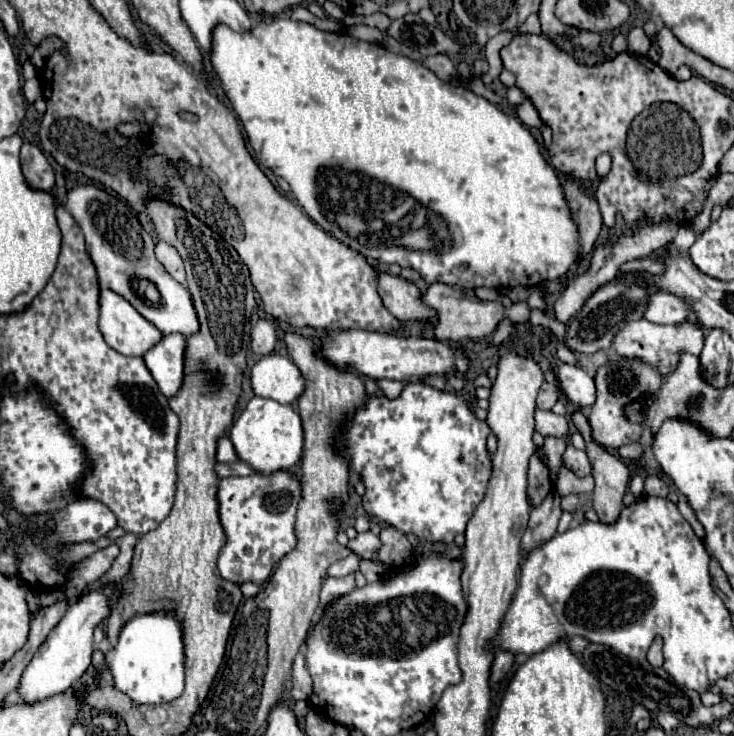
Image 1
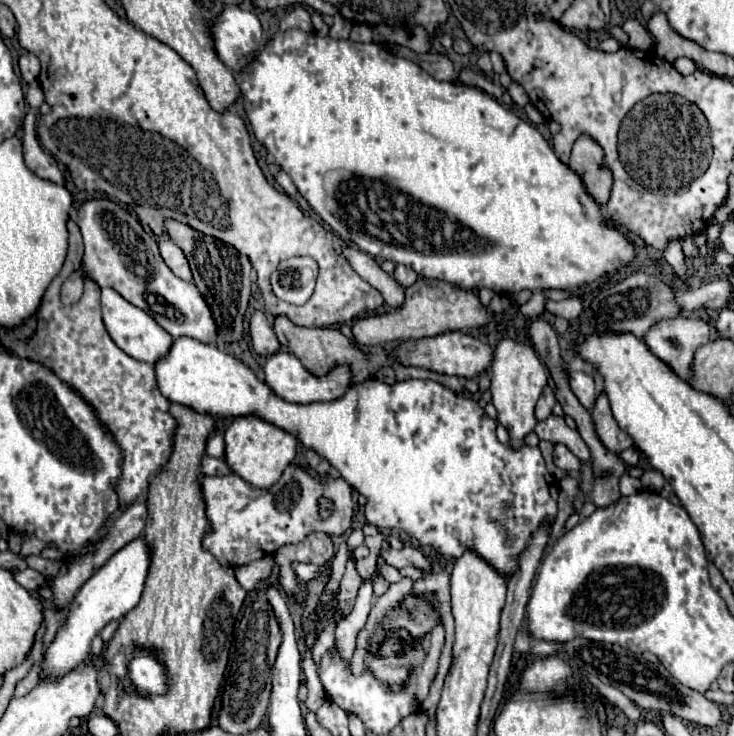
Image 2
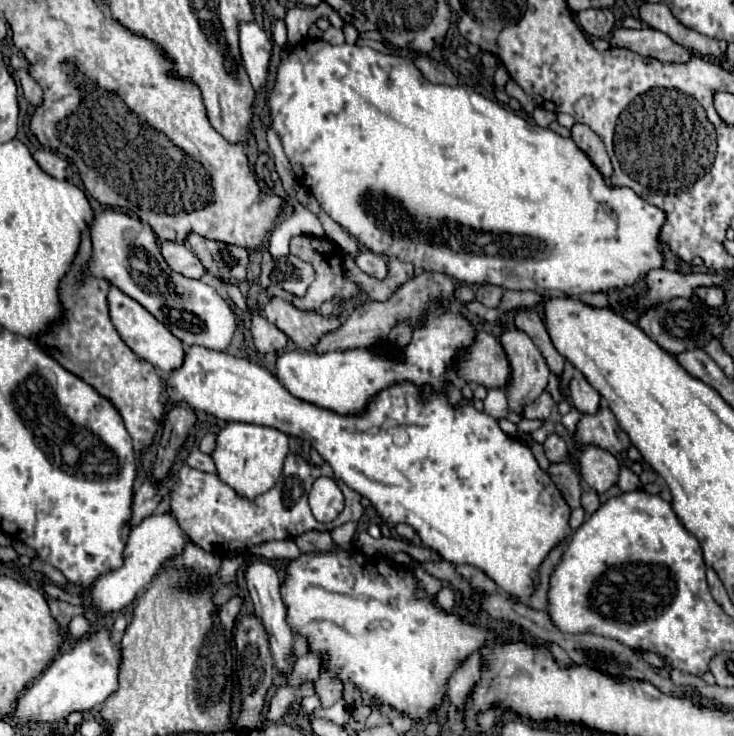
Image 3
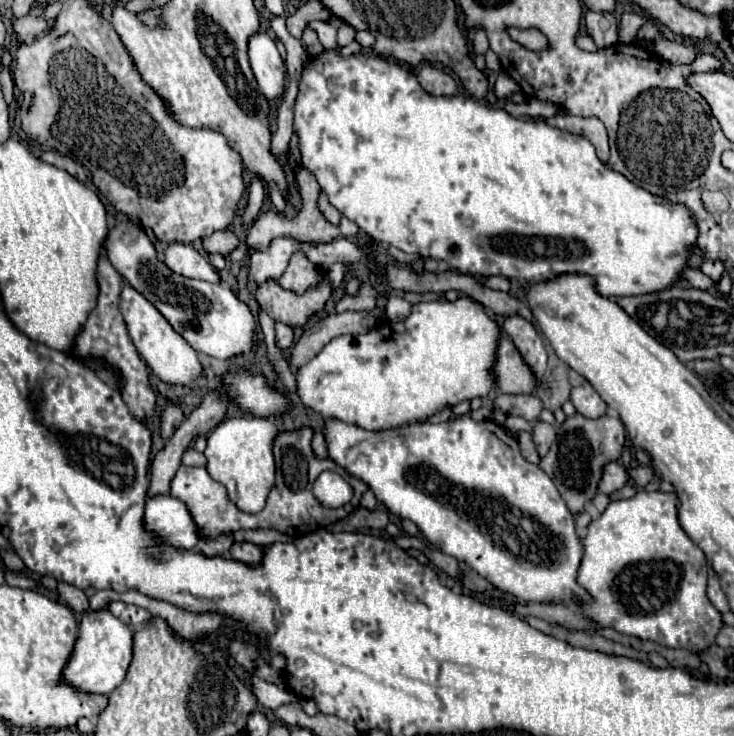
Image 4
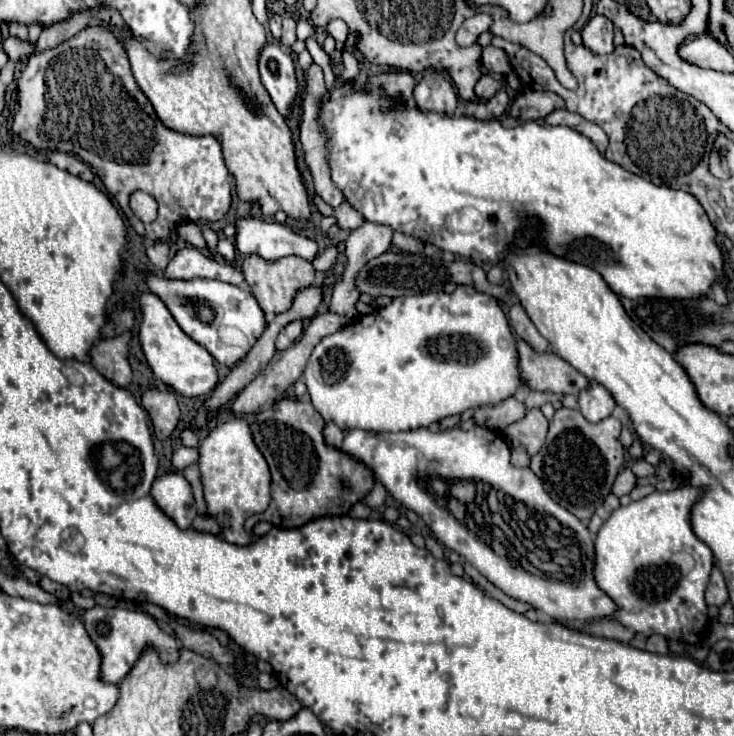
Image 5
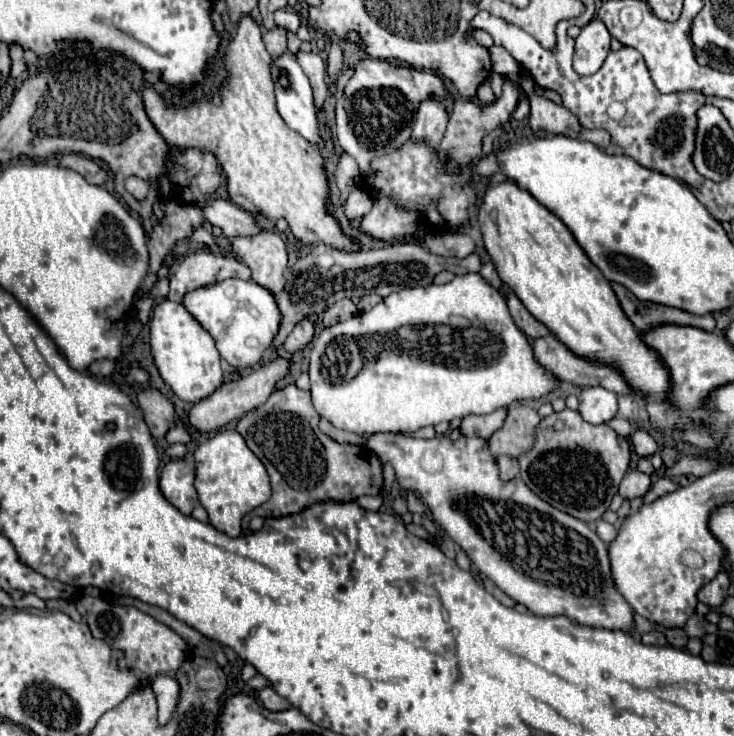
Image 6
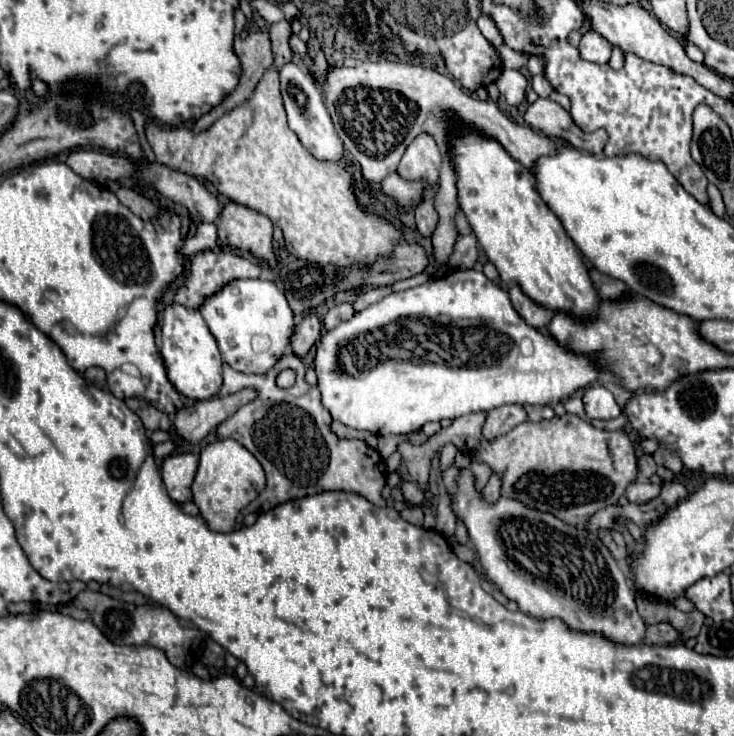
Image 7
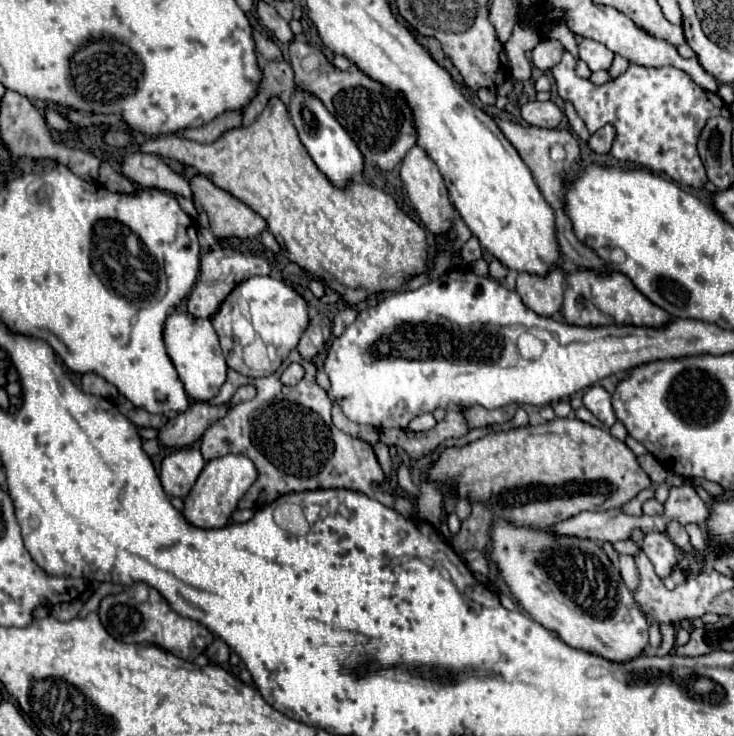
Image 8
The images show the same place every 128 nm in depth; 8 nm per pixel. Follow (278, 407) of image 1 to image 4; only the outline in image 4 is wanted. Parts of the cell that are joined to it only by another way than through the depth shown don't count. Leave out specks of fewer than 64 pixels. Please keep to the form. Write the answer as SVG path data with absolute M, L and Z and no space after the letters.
M236 416L220 422L208 436L208 446L204 456L208 460L208 474L226 486L228 500L236 504L242 512L256 514L266 506L266 498L274 484L274 456L272 456L272 436L276 434L276 424L266 418L256 416Z

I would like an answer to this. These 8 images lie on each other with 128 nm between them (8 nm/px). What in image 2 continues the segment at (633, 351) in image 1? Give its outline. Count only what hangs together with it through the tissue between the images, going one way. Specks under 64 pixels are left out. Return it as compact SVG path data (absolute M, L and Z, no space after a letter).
M676 316L656 322L644 336L644 342L682 380L690 380L694 352L698 344L706 344L710 338L712 336L708 322L688 316Z

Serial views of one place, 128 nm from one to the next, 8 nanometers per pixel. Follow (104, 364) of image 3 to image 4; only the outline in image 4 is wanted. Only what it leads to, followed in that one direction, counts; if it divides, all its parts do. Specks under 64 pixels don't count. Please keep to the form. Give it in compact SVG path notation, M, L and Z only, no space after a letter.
M106 250L100 252L100 262L98 262L98 284L100 284L100 294L98 294L98 306L90 312L88 316L88 322L84 324L82 332L78 334L76 338L76 346L72 350L72 354L78 358L78 360L84 360L88 356L92 358L102 358L106 364L110 364L112 368L116 368L122 376L122 396L124 396L124 402L128 404L130 412L144 420L146 416L150 416L154 412L154 404L156 404L156 398L154 398L154 392L152 388L148 386L148 370L146 370L146 364L140 360L130 336L128 336L128 330L126 330L126 322L120 314L120 292L122 292L122 276L114 270L114 266L110 264L110 260L106 258Z

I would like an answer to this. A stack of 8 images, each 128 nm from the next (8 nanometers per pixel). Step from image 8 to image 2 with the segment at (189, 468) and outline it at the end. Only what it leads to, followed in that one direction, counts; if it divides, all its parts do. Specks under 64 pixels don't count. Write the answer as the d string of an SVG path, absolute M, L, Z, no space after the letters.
M138 536L132 542L128 542L122 550L118 550L100 570L96 570L86 580L86 584L78 590L74 602L68 608L66 624L60 628L54 642L46 650L46 660L44 660L40 678L62 676L64 672L70 672L72 668L80 666L90 652L92 638L110 620L120 620L126 612L130 612L138 604L142 588L144 588L144 580L148 576L150 556L152 556L152 546L148 544L144 536Z

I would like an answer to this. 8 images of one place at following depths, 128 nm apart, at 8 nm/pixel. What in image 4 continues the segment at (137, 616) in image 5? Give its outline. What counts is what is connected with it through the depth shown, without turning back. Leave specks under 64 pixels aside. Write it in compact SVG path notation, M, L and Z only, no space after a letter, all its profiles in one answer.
M88 610L82 614L80 632L76 638L76 648L72 652L72 660L64 670L64 680L84 692L110 694L116 686L122 684L126 670L132 658L134 632L128 624L118 620L110 610Z

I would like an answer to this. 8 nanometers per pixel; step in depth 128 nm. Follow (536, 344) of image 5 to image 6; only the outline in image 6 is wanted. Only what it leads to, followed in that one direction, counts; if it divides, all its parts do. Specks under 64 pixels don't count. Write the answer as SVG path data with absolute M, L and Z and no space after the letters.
M514 292L508 294L508 308L510 308L510 314L512 314L516 326L518 326L528 338L536 340L536 338L546 336L546 334L550 332L542 322L538 322L538 320L526 310L526 306L520 302L520 298L518 298Z

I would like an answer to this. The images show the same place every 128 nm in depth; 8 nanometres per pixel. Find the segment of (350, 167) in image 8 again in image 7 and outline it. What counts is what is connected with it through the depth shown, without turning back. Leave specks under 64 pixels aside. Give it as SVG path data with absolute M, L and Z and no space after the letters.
M288 62L280 70L280 90L282 90L282 98L284 98L284 108L288 114L288 126L296 132L296 136L306 146L306 150L318 160L340 162L342 154L344 154L344 146L342 146L340 136L336 134L332 118L328 116L328 110L322 102L322 92L314 84L312 76L308 76L298 64Z

